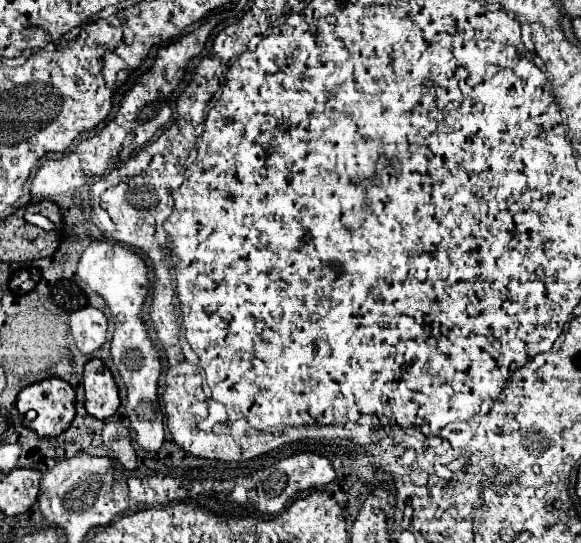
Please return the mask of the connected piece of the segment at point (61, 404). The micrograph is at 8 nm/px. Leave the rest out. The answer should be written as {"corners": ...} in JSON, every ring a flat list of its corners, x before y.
{"corners":[[43,379,19,393,17,409,37,411,37,417,27,425,39,437,53,437,63,433,75,417,75,391,63,379]]}

